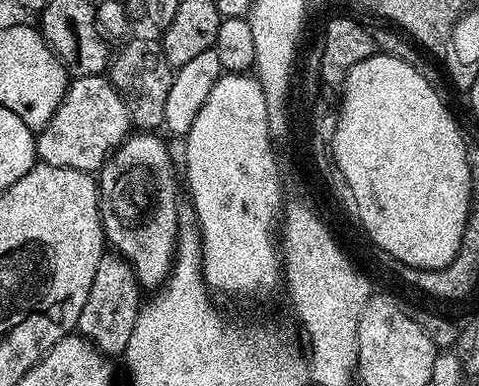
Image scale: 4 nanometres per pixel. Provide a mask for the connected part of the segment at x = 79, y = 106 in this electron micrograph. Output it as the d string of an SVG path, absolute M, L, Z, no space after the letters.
M106 75L76 76L68 83L65 98L61 106L57 106L53 118L49 118L44 128L38 129L35 154L49 166L65 166L95 174L127 139L132 128L127 104Z

